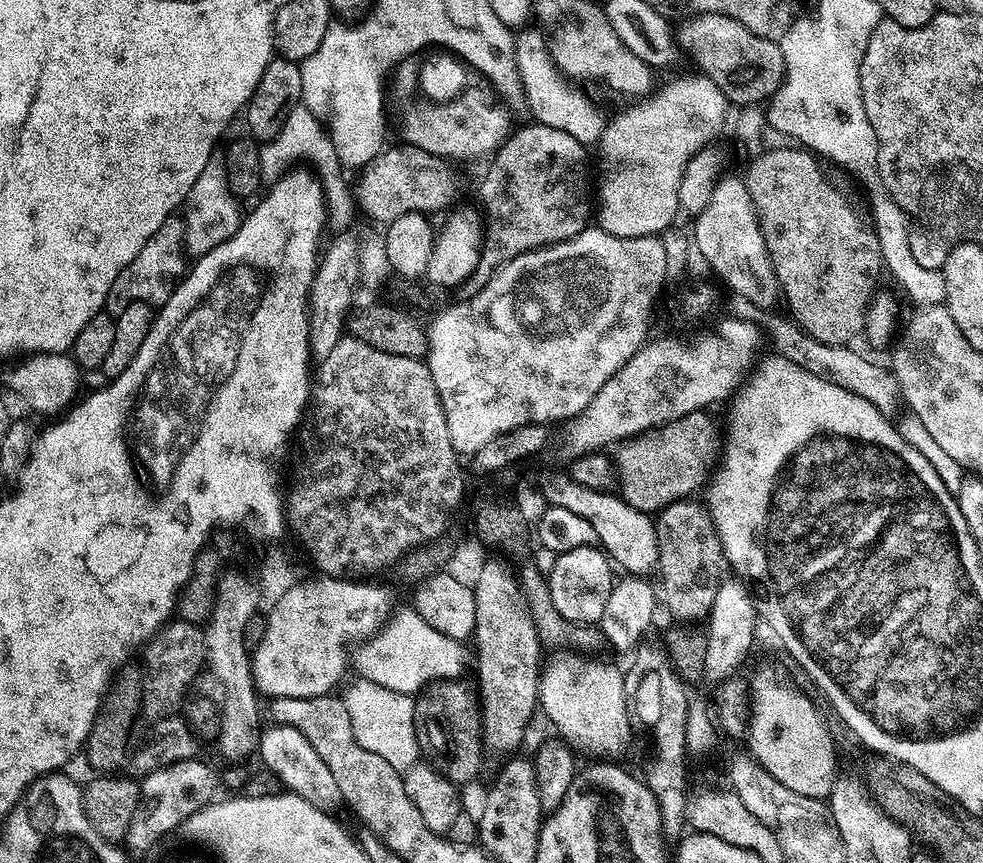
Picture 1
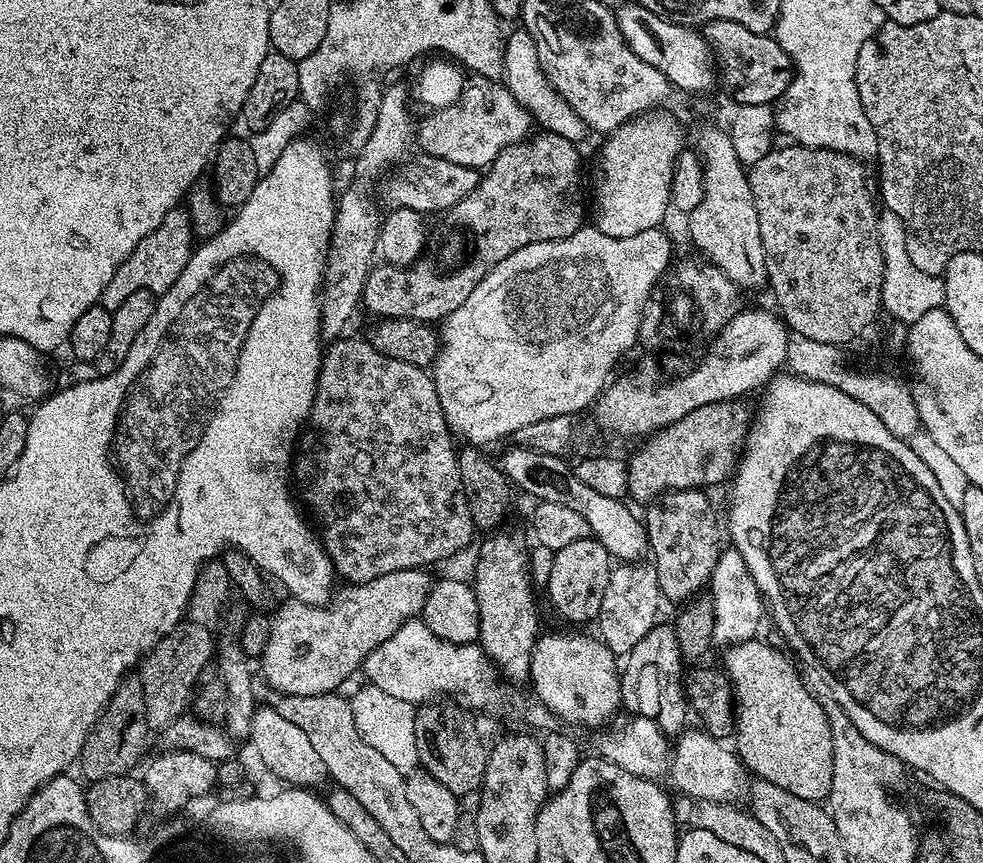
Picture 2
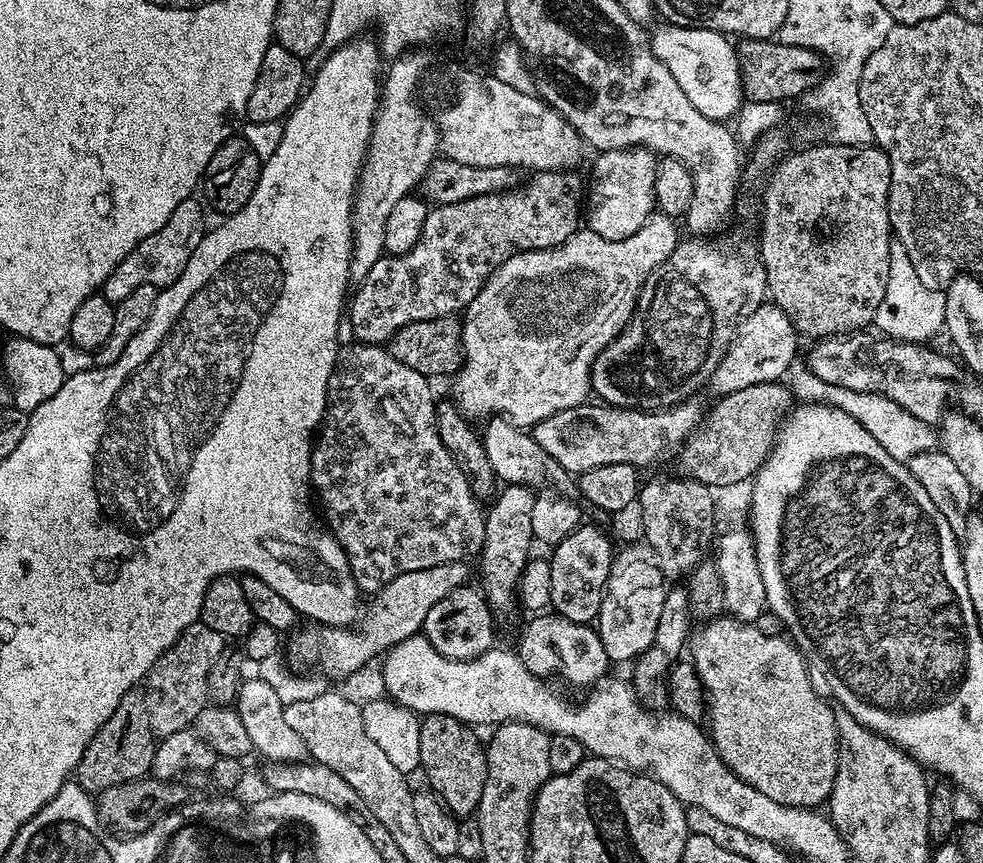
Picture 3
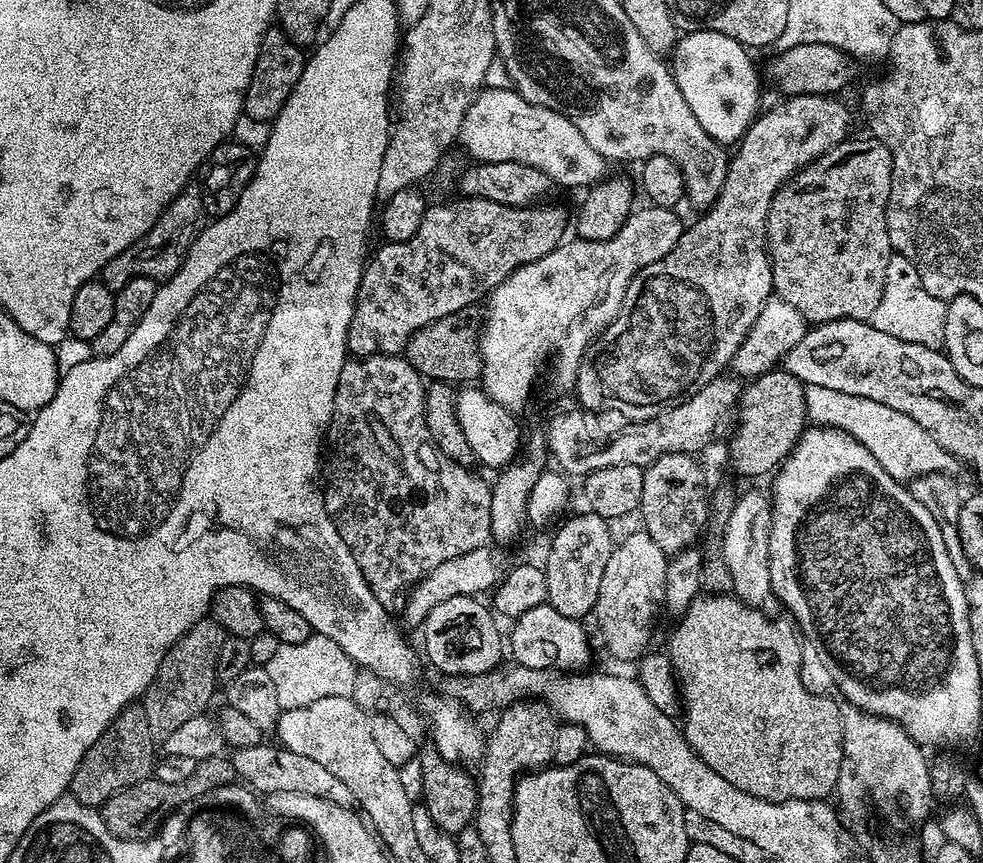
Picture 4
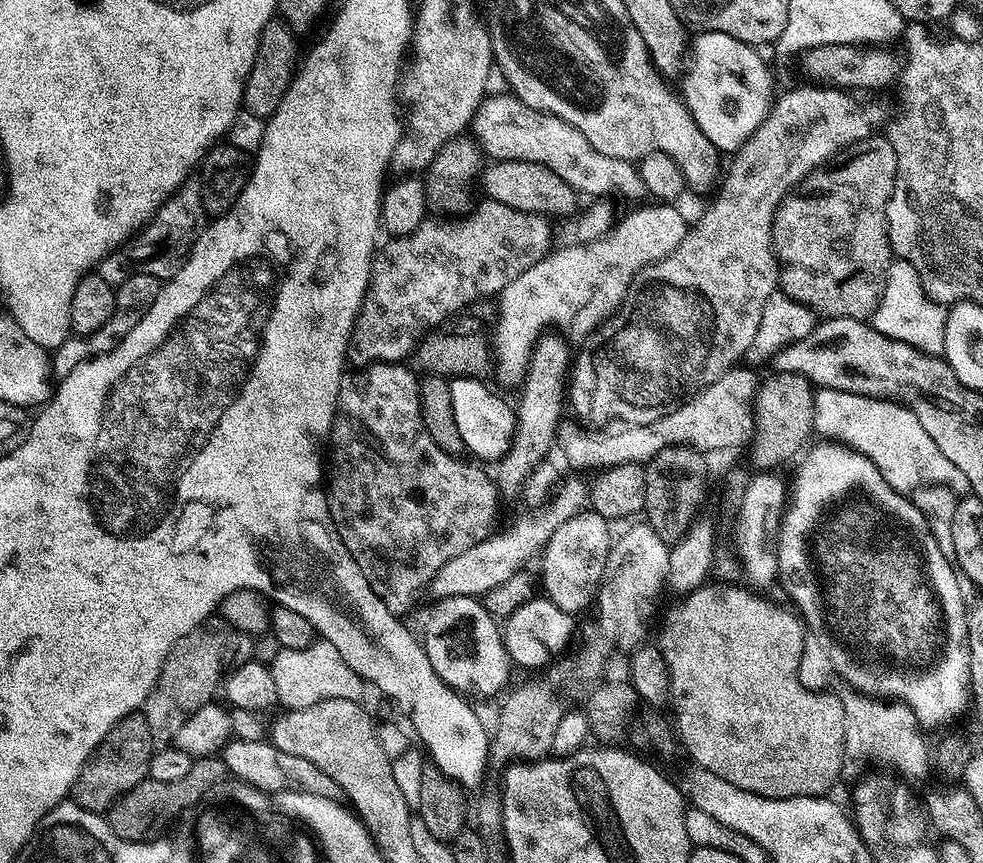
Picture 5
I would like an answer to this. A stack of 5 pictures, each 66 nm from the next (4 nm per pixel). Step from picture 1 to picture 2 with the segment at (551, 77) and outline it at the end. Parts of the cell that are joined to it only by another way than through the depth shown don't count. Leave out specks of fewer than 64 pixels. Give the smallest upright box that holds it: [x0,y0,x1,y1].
[504,27,590,142]

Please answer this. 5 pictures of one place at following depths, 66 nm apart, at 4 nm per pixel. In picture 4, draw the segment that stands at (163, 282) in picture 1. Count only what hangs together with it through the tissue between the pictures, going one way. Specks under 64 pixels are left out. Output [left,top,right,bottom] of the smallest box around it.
[102,186,206,293]

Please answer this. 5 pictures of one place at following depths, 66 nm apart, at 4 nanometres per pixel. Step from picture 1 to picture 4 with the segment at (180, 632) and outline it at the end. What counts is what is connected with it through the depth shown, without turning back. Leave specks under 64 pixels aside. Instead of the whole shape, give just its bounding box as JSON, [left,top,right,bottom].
[142,618,225,741]

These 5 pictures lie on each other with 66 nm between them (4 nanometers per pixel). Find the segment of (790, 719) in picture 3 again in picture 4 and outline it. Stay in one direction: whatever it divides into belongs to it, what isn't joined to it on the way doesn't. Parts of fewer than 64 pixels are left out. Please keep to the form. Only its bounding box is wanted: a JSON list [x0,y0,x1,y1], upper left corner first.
[666,594,843,802]

